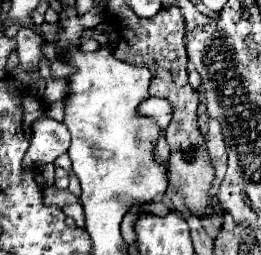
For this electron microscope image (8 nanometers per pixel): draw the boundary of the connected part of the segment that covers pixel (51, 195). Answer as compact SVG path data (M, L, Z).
M48 186L44 190L44 200L46 200L46 204L54 204L54 206L60 206L62 208L62 206L66 206L70 202L76 202L78 198L72 196L72 200L70 200L70 192L68 190L60 190L56 186Z

